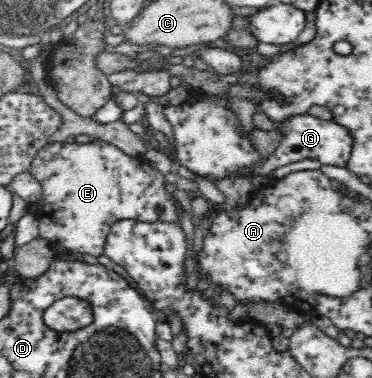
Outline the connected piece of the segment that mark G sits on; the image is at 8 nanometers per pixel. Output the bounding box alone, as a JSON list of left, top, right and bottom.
[252,115,353,177]

